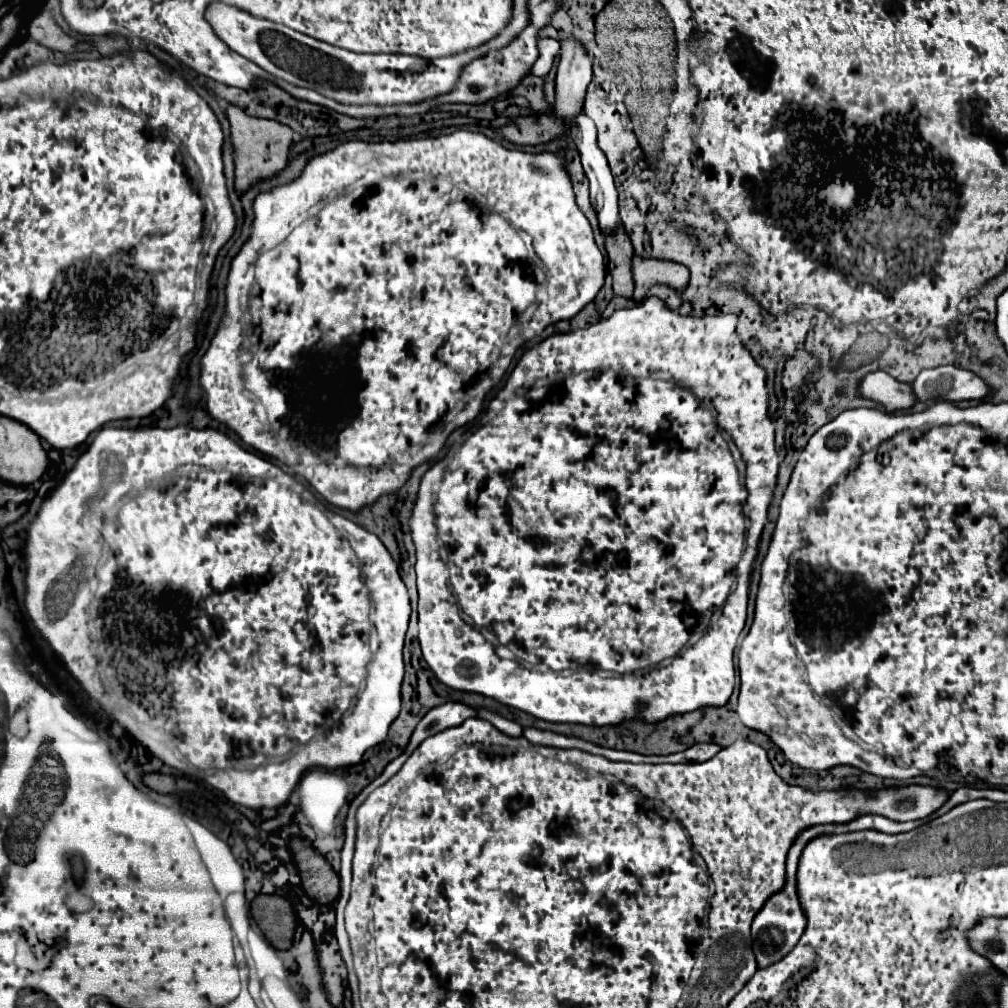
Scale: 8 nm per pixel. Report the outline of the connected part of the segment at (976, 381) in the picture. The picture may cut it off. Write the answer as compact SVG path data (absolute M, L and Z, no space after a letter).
M937 366L923 370L911 382L911 388L917 400L923 404L931 404L937 400L981 400L989 394L989 386L979 376L955 366Z

